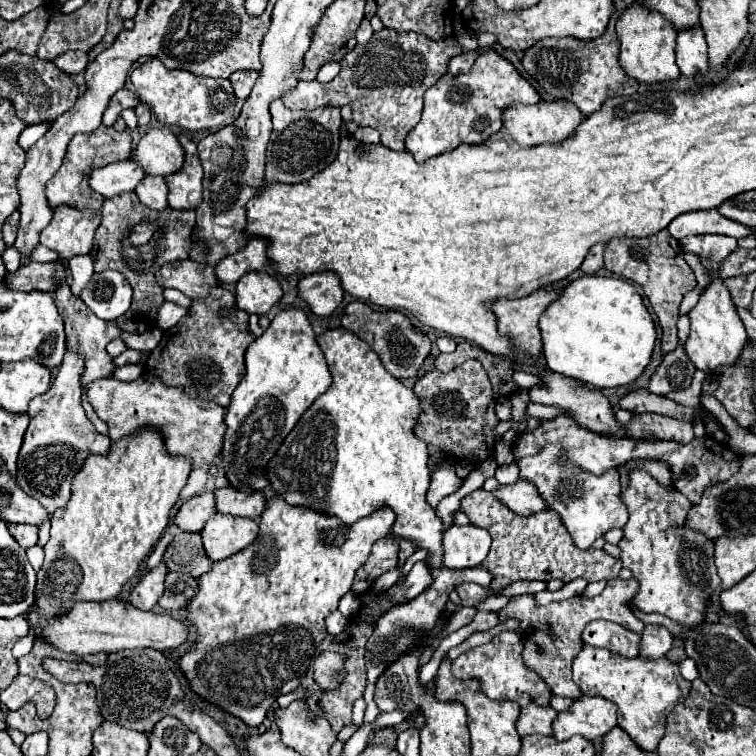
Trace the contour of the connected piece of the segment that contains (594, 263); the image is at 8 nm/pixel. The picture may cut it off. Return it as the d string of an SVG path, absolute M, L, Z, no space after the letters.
M598 243L598 245L594 245L594 247L590 249L590 253L586 255L584 263L580 265L580 269L582 269L586 275L592 275L592 273L596 273L596 271L600 271L600 269L604 267L604 261L602 261L604 247L606 247L606 245Z

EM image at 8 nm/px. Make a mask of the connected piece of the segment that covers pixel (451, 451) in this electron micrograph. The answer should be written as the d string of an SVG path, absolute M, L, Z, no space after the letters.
M470 359L450 373L440 373L438 369L426 371L416 379L414 395L420 397L422 407L414 431L422 441L436 447L456 463L470 459L474 467L494 457L494 429L500 421L494 413L494 391L488 373L486 369L482 369L482 363L478 359Z

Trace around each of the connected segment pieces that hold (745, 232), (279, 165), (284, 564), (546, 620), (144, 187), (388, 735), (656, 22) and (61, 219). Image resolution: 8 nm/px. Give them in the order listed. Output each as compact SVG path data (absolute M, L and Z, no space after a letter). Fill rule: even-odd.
M716 209L712 211L690 211L678 215L670 225L668 231L674 239L684 239L688 235L730 235L734 239L742 239L752 235L752 229L746 225L738 225L726 217L722 217Z
M276 99L270 105L270 113L274 131L266 153L266 183L306 181L336 159L342 127L338 107L322 107L312 111L286 109L286 105L282 105L282 99Z
M272 497L272 499L268 501L268 505L266 505L266 511L262 513L260 533L258 533L256 541L254 541L250 547L246 547L246 549L234 553L232 557L214 563L212 571L204 573L204 575L198 579L198 585L200 585L200 587L198 587L198 595L196 595L196 597L188 603L188 607L186 607L186 617L188 617L188 621L196 627L196 641L194 641L192 649L186 651L184 657L180 659L180 669L182 669L184 677L186 677L188 683L190 683L190 689L192 689L200 699L204 699L204 701L208 701L208 703L220 707L222 711L226 711L226 713L230 713L230 715L242 719L248 727L258 727L258 725L262 725L266 713L272 709L272 705L276 703L276 699L278 699L280 695L286 695L286 693L294 691L294 689L300 685L302 677L304 677L306 671L308 671L308 665L310 665L312 657L316 655L316 649L318 649L318 647L322 645L322 641L328 637L326 617L328 617L332 611L336 611L340 597L346 595L348 589L352 587L354 575L356 575L356 571L364 565L366 557L370 555L372 545L374 545L378 539L382 539L382 537L386 537L386 535L390 533L392 523L394 523L394 513L392 513L388 507L378 509L376 513L372 513L372 515L368 515L368 517L356 521L352 527L346 527L346 525L344 525L342 521L338 521L336 517L328 517L328 515L322 515L322 513L314 513L312 509L306 509L306 507L292 507L292 505L288 505L282 497Z
M612 579L606 589L596 595L594 599L582 599L582 597L570 597L564 601L554 601L546 607L540 607L534 603L530 595L520 595L510 601L504 609L500 609L500 621L506 621L508 617L514 617L520 621L522 631L528 633L528 639L524 639L524 661L530 669L534 669L552 689L554 695L564 695L564 697L576 697L580 699L580 689L572 681L572 659L578 655L582 649L582 631L584 627L594 621L594 619L606 619L614 621L630 631L642 633L646 627L634 613L632 613L632 599L638 593L638 583L634 579L622 581L622 579ZM536 645L544 649L544 655L536 653Z
M144 177L138 187L134 189L136 195L140 197L140 201L144 205L148 205L150 209L166 209L168 207L168 189L166 189L166 181L164 177Z
M382 729L382 731L376 731L376 733L372 733L370 741L374 741L374 743L380 743L380 741L384 741L384 743L388 743L390 747L394 747L394 745L396 745L396 733L392 733L392 731L388 731L388 729Z
M634 3L616 23L616 33L620 39L620 65L624 71L642 81L642 83L666 83L676 81L680 77L680 69L676 65L676 29L666 21L660 13L644 9L640 3Z
M60 205L54 209L50 225L40 233L40 243L56 251L62 261L76 255L88 255L92 251L92 239L98 225L98 215Z

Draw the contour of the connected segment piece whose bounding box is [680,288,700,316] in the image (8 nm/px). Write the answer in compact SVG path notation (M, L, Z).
M696 288L688 292L680 304L680 316L687 314L697 304L700 297L700 289Z

